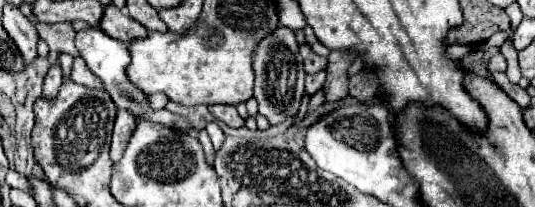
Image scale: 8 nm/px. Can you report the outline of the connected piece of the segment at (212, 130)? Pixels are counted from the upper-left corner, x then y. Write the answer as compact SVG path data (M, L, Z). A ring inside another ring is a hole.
M212 121L212 123L208 123L208 125L206 125L206 131L208 131L210 139L212 139L214 149L218 149L218 147L222 145L222 141L224 141L224 133L222 133L222 129Z

